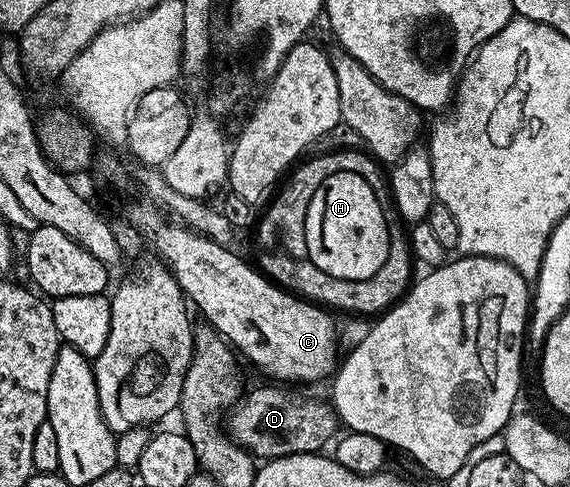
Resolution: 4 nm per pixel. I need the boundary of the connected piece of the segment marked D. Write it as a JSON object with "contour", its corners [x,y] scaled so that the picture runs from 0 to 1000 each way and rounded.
{"contour":[[[493,789],[458,793],[428,811],[414,834],[400,844],[402,875],[398,889],[416,914],[437,926],[451,945],[495,940],[505,932],[553,932],[568,926],[570,914],[582,910],[595,891],[595,860],[575,823],[561,825],[556,817],[533,817],[528,809],[512,809],[507,799]]]}

